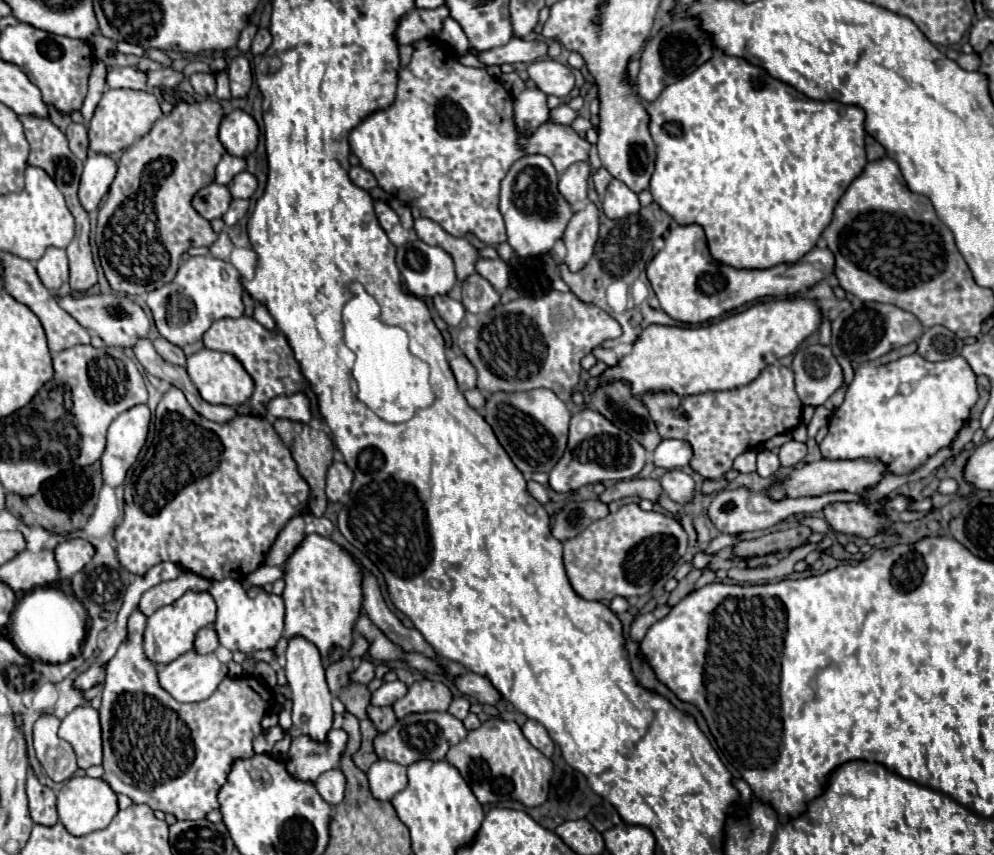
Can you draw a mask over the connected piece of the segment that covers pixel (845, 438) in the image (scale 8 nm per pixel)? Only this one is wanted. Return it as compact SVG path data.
M910 354L884 366L870 366L864 362L854 370L854 380L846 388L844 402L830 418L830 432L820 444L822 456L832 460L854 460L860 456L878 458L888 466L890 474L908 474L924 464L936 450L954 440L958 430L966 424L970 408L976 400L976 374L962 356L944 362L928 362L920 354Z

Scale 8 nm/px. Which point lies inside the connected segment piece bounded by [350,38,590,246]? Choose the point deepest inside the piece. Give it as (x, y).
(444, 146)

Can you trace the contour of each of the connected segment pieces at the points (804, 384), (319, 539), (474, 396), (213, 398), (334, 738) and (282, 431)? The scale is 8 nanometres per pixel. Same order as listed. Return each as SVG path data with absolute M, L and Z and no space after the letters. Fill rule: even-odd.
M820 344L798 350L792 370L796 380L796 392L806 406L824 404L838 388L844 386L844 374L834 360L830 348Z
M310 534L284 564L284 582L286 582L286 590L282 594L286 604L284 636L288 640L292 636L302 636L304 640L312 642L320 650L322 658L328 658L330 662L338 662L340 658L344 658L354 644L354 624L362 616L362 600L364 600L362 580L364 578L360 566L342 546L338 546L330 538Z
M472 388L472 390L464 392L464 398L466 398L466 402L468 402L472 408L484 410L484 400L486 400L486 396L484 396L478 388Z
M202 348L200 352L188 356L186 362L186 370L190 380L194 382L194 386L198 388L200 396L210 402L210 404L226 404L226 406L240 406L246 400L250 400L252 392L254 392L254 380L252 376L248 376L248 372L244 370L244 366L236 360L236 356L228 356L226 352L216 352L216 350L208 350Z
M332 730L324 744L314 742L308 736L294 738L286 762L288 774L300 782L314 782L322 772L338 766L346 738L344 730Z
M274 420L274 428L276 432L280 434L282 442L288 446L288 450L292 452L292 458L296 460L298 464L298 470L302 474L302 478L308 482L310 486L310 492L312 492L312 498L310 498L310 512L314 516L324 516L326 512L326 504L328 504L328 498L324 494L324 488L326 488L326 472L332 464L332 454L334 454L334 444L330 440L330 436L322 430L314 430L310 428L308 424L304 422L292 422L292 420Z

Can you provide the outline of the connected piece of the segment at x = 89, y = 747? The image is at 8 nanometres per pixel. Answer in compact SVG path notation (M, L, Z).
M78 706L60 724L58 736L66 740L78 758L78 768L102 764L102 732L98 710L92 706Z

